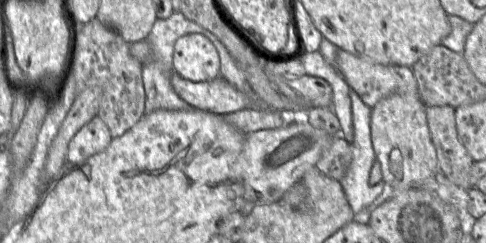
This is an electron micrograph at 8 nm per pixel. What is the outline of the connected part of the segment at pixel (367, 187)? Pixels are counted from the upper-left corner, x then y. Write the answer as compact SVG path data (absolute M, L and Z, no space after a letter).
M351 89L350 97L352 104L352 124L354 131L354 138L353 141L350 143L352 160L344 177L341 180L339 180L339 182L343 188L344 194L353 213L356 214L363 208L370 205L382 193L385 182L381 180L379 183L373 186L369 183L370 172L373 163L376 160L376 156L371 141L370 130L372 108L365 105L361 98L357 95L357 93L355 93Z

